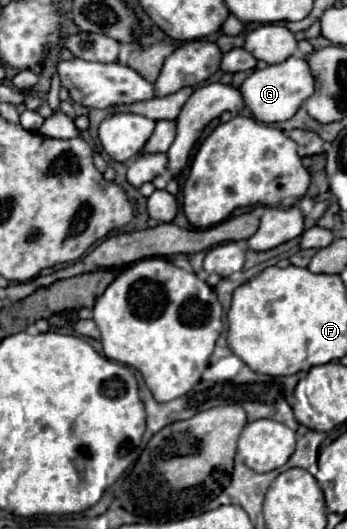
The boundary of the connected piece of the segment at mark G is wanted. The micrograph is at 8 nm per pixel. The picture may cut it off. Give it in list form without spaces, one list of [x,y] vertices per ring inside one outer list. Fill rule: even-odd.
[[[290,56],[282,64],[272,64],[272,66],[254,70],[254,74],[244,80],[240,90],[244,96],[246,108],[252,110],[256,120],[266,124],[284,122],[284,120],[290,120],[296,114],[296,110],[304,104],[304,100],[314,94],[314,76],[306,58]]]

